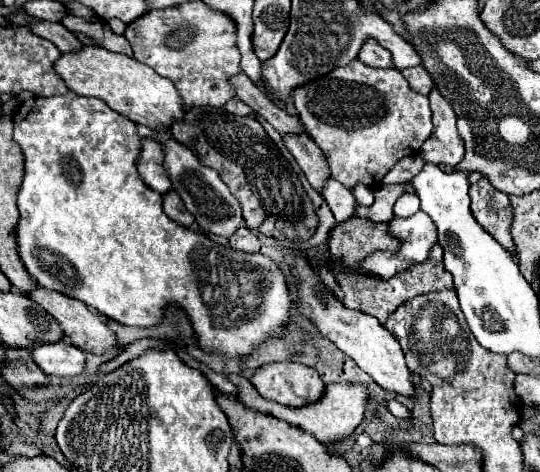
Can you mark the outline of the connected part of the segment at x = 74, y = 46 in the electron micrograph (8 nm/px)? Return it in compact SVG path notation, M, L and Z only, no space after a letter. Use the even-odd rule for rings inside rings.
M35 22L29 26L37 36L51 40L61 54L83 50L83 44L61 22Z

